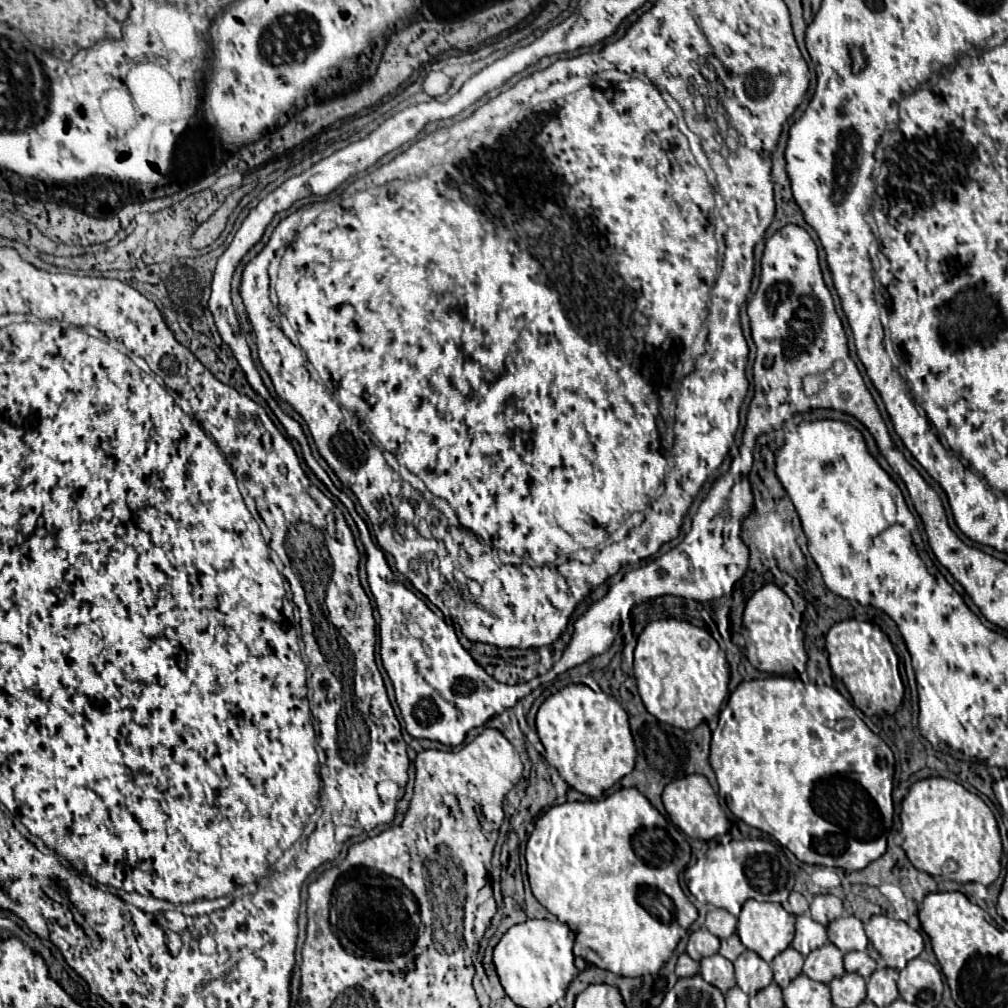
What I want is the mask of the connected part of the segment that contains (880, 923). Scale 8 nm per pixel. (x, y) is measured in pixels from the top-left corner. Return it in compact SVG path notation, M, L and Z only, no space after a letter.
M873 915L865 925L869 939L867 953L879 967L903 969L911 959L923 951L923 937L911 929L905 921L891 919L887 915Z

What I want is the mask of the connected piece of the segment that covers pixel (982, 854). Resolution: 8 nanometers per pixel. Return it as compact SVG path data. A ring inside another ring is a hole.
M929 777L911 785L901 807L901 847L915 869L929 875L945 875L957 883L977 881L991 885L999 877L1001 837L997 831L997 821L981 797L955 781ZM947 859L953 859L959 869L947 873L943 869Z

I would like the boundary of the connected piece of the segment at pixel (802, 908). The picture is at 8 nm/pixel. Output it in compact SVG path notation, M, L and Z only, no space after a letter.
M791 893L789 895L789 903L791 903L791 907L793 907L793 913L795 915L801 915L801 913L807 913L807 901L805 901L805 897L803 895L799 895L799 893Z

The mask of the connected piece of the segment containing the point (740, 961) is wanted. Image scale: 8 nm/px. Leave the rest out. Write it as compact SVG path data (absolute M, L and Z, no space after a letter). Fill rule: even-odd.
M745 951L735 961L735 981L749 997L753 997L757 991L773 983L773 969L767 961L757 957L757 953Z

